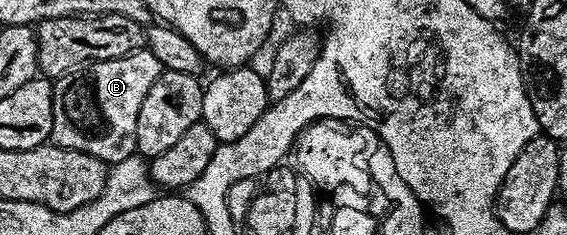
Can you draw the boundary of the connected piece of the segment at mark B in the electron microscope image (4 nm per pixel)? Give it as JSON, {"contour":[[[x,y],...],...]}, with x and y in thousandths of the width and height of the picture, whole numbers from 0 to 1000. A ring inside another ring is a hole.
{"contour":[[[254,200],[213,234],[206,251],[157,260],[95,332],[93,540],[88,596],[95,613],[164,660],[171,677],[201,694],[228,677],[238,647],[242,472],[263,404],[263,370],[286,311],[289,285],[277,268],[277,234]]]}

